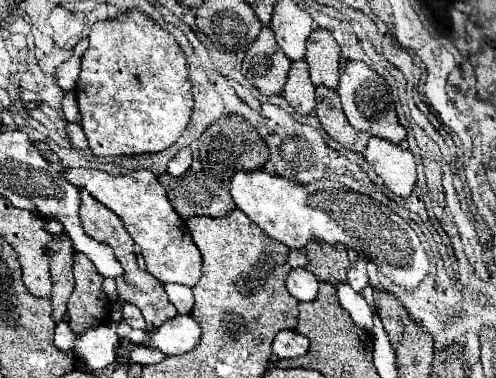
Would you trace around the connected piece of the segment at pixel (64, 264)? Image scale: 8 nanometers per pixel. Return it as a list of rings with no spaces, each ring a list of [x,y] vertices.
[[[55,235],[53,243],[49,245],[51,249],[51,281],[53,281],[53,291],[51,291],[51,305],[53,305],[53,321],[59,323],[67,311],[67,299],[75,289],[75,281],[73,281],[73,247],[69,237],[63,235]]]

